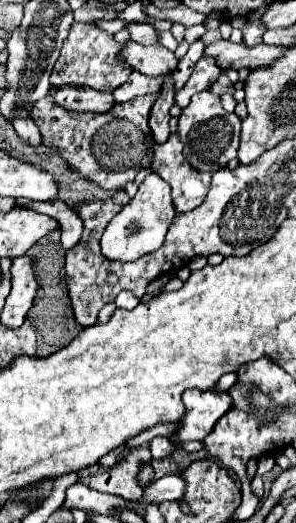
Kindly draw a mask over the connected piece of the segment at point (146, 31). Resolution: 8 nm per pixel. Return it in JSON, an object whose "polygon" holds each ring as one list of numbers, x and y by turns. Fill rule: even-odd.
{"polygon":[[129,24,127,30,131,32,133,40,139,44,159,44,157,30,151,24]]}

